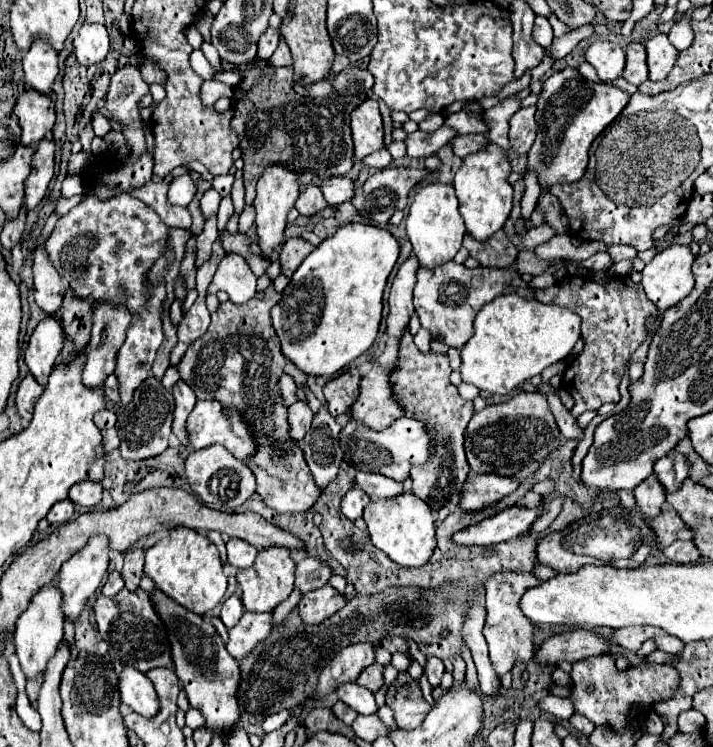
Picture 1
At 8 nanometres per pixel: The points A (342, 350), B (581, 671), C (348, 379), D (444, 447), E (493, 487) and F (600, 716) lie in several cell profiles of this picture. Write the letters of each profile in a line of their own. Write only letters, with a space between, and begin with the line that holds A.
A
B F
C
D
E

